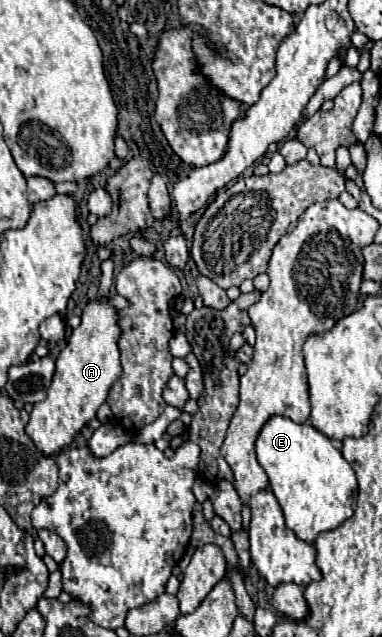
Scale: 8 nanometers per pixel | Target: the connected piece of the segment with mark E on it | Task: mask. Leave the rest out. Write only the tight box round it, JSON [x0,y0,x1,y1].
[255,417,357,543]

